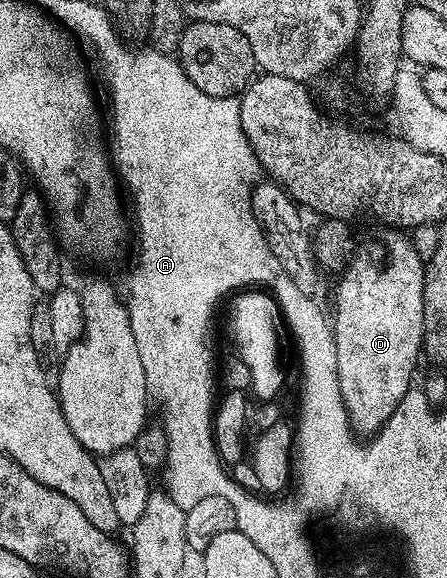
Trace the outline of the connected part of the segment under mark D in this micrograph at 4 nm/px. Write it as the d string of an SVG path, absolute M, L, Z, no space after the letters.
M388 229L381 239L368 239L360 248L351 252L350 258L347 260L345 270L339 276L340 284L336 287L336 319L331 320L332 339L336 343L336 368L338 369L338 389L342 393L342 401L344 408L348 414L348 419L352 422L352 429L360 437L371 437L384 426L390 416L394 413L394 409L398 409L400 402L409 394L408 386L412 383L412 374L416 371L416 362L422 359L423 345L423 279L425 260L420 259L420 255L416 252L416 247L408 239L403 239L401 232L396 229Z

